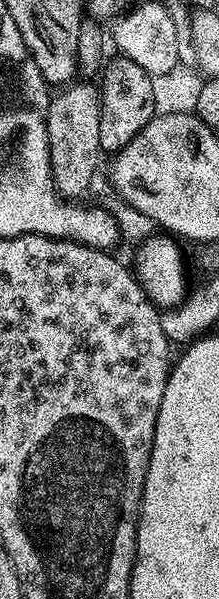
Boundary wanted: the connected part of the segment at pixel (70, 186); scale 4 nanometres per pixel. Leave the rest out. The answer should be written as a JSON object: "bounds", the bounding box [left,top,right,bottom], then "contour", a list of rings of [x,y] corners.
{"bounds":[48,82,102,198],"contour":[[[76,82],[48,101],[48,156],[52,160],[52,180],[65,198],[80,198],[92,184],[102,153],[98,132],[102,122],[100,89],[92,82]]]}

